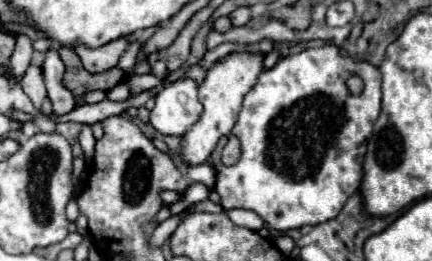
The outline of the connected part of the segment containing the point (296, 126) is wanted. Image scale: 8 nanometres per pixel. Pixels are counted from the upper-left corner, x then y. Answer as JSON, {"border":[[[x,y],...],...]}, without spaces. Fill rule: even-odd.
{"border":[[[333,44],[321,48],[311,48],[299,54],[285,56],[271,70],[265,70],[257,84],[247,92],[233,134],[241,142],[241,158],[233,166],[221,162],[221,150],[227,144],[223,136],[211,154],[217,182],[215,192],[221,196],[221,206],[231,208],[251,208],[277,232],[285,232],[301,226],[315,226],[333,220],[347,198],[359,190],[363,180],[363,158],[365,142],[373,132],[373,124],[381,114],[381,74],[375,66],[367,62],[353,62],[349,56],[341,56],[341,51]],[[357,74],[363,78],[363,92],[353,96],[345,80]]]}

